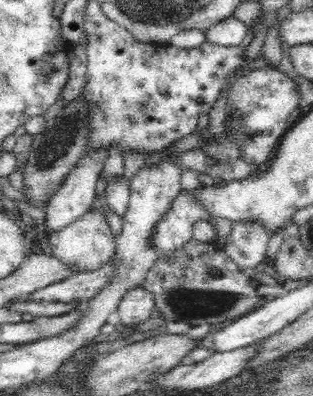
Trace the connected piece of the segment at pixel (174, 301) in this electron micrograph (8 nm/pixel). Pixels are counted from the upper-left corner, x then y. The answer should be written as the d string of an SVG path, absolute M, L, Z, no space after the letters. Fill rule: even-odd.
M194 238L186 242L181 250L158 257L143 282L143 287L154 297L153 310L165 320L189 321L194 326L209 323L213 328L254 311L264 299L258 293L259 286L224 249Z

